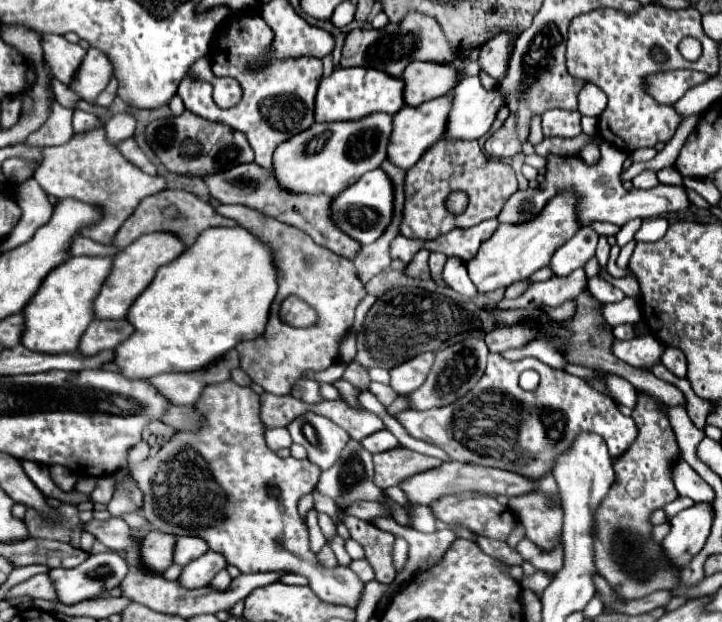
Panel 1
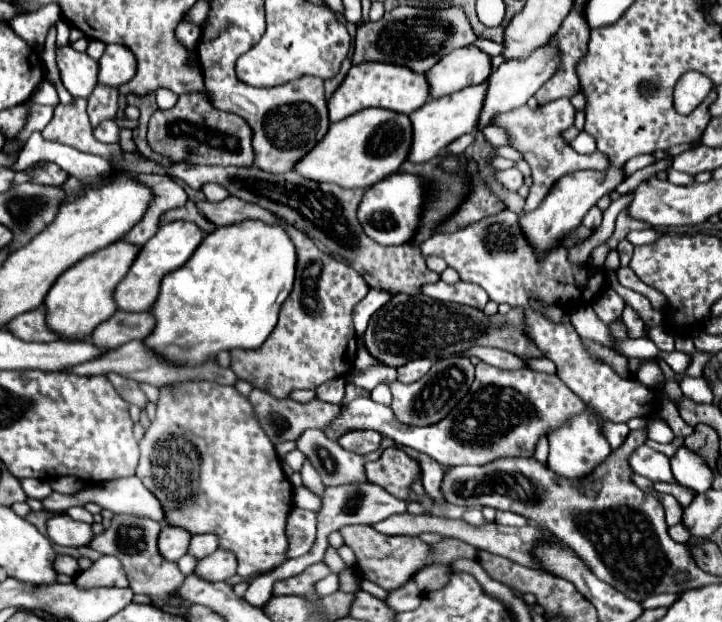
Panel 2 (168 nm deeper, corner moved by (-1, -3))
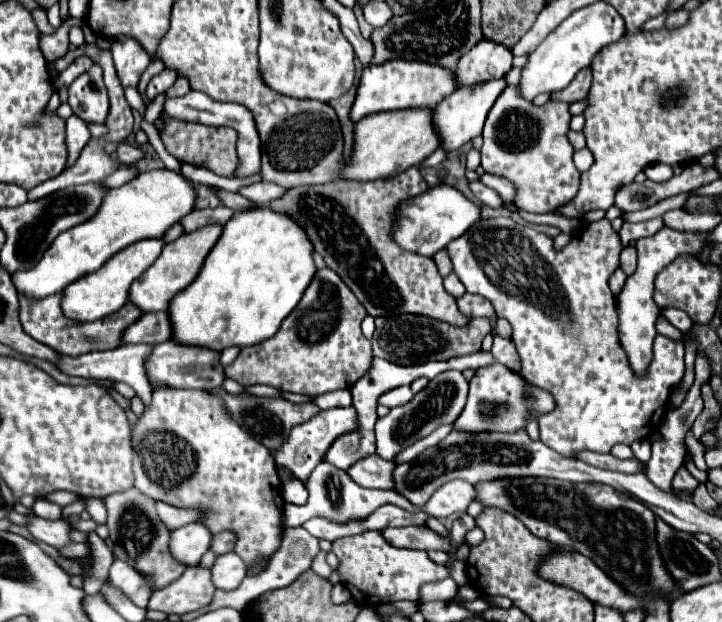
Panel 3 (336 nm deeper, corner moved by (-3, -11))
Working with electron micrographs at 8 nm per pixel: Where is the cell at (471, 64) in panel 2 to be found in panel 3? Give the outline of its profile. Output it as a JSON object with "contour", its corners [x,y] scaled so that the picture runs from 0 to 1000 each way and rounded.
{"contour":[[[666,64],[636,96],[627,116],[630,132],[633,138],[658,138],[697,125],[708,113],[708,96],[711,90],[705,77],[680,64]]]}

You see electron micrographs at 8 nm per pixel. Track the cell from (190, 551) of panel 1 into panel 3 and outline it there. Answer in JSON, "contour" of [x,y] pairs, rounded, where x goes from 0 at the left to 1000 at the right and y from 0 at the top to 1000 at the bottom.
{"contour":[[[303,855],[303,859],[295,862],[289,884],[295,884],[301,894],[306,894],[306,891],[320,887],[323,884],[323,875],[325,875],[325,865],[323,865],[320,855]]]}

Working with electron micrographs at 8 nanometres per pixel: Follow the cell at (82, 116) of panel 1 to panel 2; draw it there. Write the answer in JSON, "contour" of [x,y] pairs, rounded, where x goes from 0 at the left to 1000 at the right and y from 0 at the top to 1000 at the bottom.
{"contour":[[[145,193],[137,199],[137,206],[132,206],[132,222],[137,228],[145,228],[145,232],[165,232],[165,203],[154,193]]]}

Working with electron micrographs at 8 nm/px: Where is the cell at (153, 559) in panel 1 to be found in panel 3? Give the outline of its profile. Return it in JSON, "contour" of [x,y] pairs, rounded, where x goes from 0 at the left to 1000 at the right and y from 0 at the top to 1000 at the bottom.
{"contour":[[[267,839],[237,855],[234,887],[245,904],[256,910],[270,910],[276,907],[278,894],[289,884],[289,868],[289,852],[278,839]]]}

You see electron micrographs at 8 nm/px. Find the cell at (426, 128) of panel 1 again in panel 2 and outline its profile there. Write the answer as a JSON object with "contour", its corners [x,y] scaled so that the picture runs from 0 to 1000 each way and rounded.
{"contour":[[[675,132],[641,141],[625,154],[597,158],[580,177],[569,180],[566,190],[572,196],[572,232],[569,232],[566,257],[569,260],[591,260],[591,257],[608,251],[636,219],[661,212],[658,199],[663,199],[663,180],[669,174],[669,148],[675,148]]]}

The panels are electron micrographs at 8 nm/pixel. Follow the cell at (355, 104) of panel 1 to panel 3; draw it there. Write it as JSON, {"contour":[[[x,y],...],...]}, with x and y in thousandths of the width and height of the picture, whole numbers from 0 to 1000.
{"contour":[[[539,96],[539,103],[508,106],[494,141],[492,164],[486,170],[483,190],[489,196],[503,186],[536,177],[561,177],[561,174],[591,174],[600,177],[611,161],[616,161],[630,145],[627,116],[619,109],[605,109],[600,103],[583,103],[572,96]]]}

